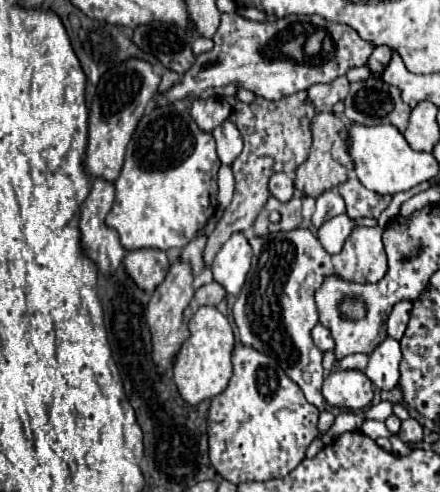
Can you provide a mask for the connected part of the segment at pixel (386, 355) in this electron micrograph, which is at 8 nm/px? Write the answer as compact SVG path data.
M386 338L380 342L370 354L366 376L382 390L390 390L398 386L398 366L400 366L400 344L394 338Z

